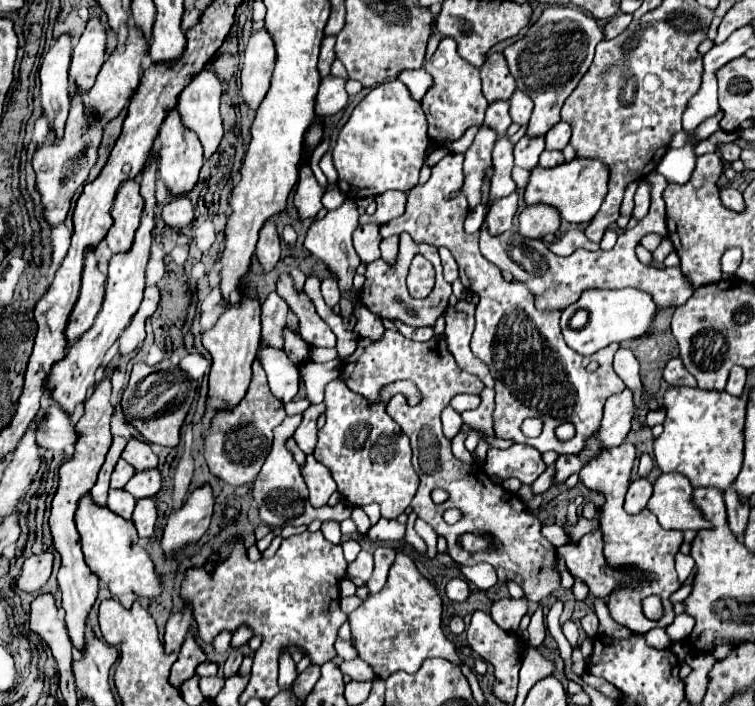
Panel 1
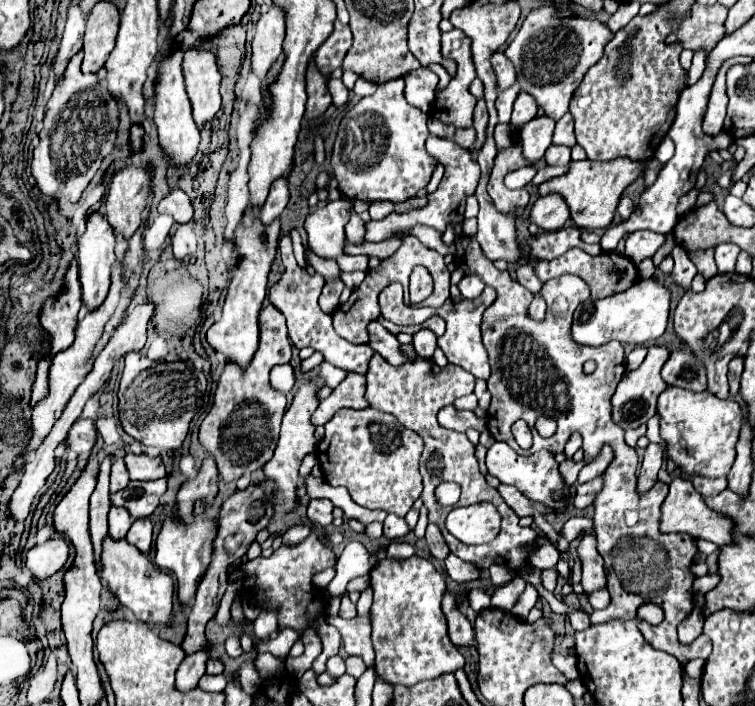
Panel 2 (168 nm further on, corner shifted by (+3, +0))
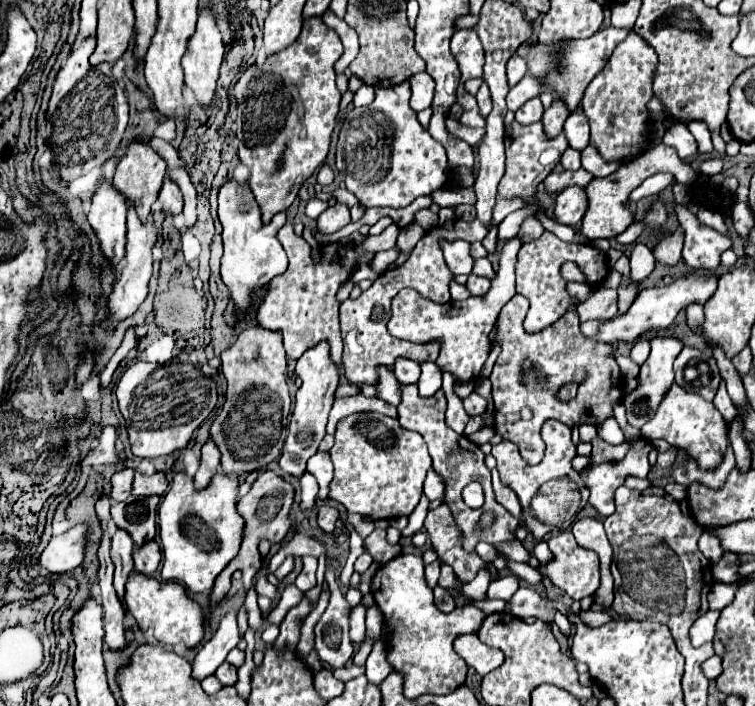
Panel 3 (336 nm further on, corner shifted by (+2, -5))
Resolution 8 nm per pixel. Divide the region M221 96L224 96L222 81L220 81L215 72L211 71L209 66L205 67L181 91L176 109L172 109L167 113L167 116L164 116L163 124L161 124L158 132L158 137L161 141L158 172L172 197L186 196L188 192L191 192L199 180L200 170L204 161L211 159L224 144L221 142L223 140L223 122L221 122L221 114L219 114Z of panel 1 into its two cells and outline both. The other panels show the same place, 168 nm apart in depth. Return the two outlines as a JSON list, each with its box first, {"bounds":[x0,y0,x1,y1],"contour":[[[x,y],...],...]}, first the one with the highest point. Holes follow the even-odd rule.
[{"bounds":[176,66,224,161],"contour":[[[208,66],[190,80],[189,85],[179,94],[176,104],[176,109],[182,117],[183,126],[195,133],[201,143],[204,161],[211,159],[224,144],[221,142],[223,140],[223,122],[221,122],[221,114],[219,114],[221,96],[224,96],[222,81]]]},{"bounds":[158,109,204,197],"contour":[[[172,109],[167,113],[167,116],[164,116],[158,137],[161,141],[158,162],[159,176],[172,197],[186,196],[196,186],[200,177],[200,170],[204,164],[201,143],[199,143],[195,133],[183,126],[178,109]]]}]

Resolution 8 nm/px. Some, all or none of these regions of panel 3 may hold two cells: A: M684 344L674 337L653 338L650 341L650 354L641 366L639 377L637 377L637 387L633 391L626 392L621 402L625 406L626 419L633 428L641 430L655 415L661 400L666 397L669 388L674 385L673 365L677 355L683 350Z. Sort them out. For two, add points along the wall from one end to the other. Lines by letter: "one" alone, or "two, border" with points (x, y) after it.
A: one

